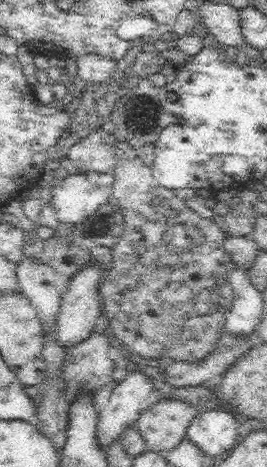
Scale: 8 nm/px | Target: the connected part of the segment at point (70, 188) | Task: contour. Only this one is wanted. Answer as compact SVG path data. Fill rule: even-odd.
M86 172L86 174L76 174L69 176L63 181L56 180L53 190L52 203L56 207L57 219L62 221L72 221L76 224L84 222L86 217L96 213L98 208L108 203L108 198L113 196L114 176L111 172Z

